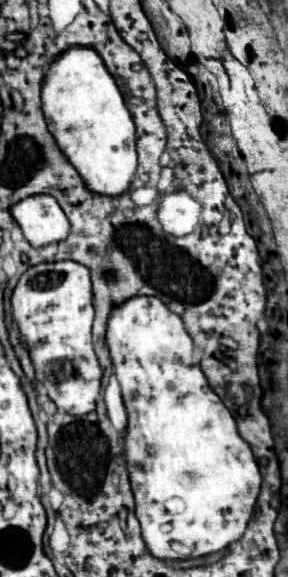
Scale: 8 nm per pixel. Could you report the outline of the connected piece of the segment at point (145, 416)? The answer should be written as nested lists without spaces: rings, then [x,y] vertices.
[[[154,296],[128,298],[120,306],[112,308],[112,312],[108,316],[106,344],[110,348],[114,374],[116,374],[118,382],[120,382],[120,386],[122,386],[122,398],[124,398],[124,406],[126,406],[126,412],[128,412],[128,426],[124,430],[126,432],[124,434],[124,458],[126,458],[126,464],[128,464],[132,492],[134,492],[134,498],[136,498],[136,518],[138,518],[138,522],[142,526],[142,536],[144,536],[144,542],[148,546],[148,552],[152,552],[152,556],[156,556],[160,560],[184,560],[184,558],[206,556],[206,554],[224,550],[226,546],[234,544],[236,540],[240,540],[240,536],[246,530],[248,520],[252,518],[254,504],[256,504],[256,498],[258,498],[258,492],[260,492],[260,482],[262,482],[260,480],[260,470],[258,470],[256,458],[252,454],[252,448],[238,434],[238,426],[236,426],[234,416],[224,406],[224,402],[218,398],[218,394],[210,388],[200,364],[196,362],[194,342],[192,342],[190,334],[186,332],[182,318],[178,314],[174,314],[160,298],[154,298]]]

